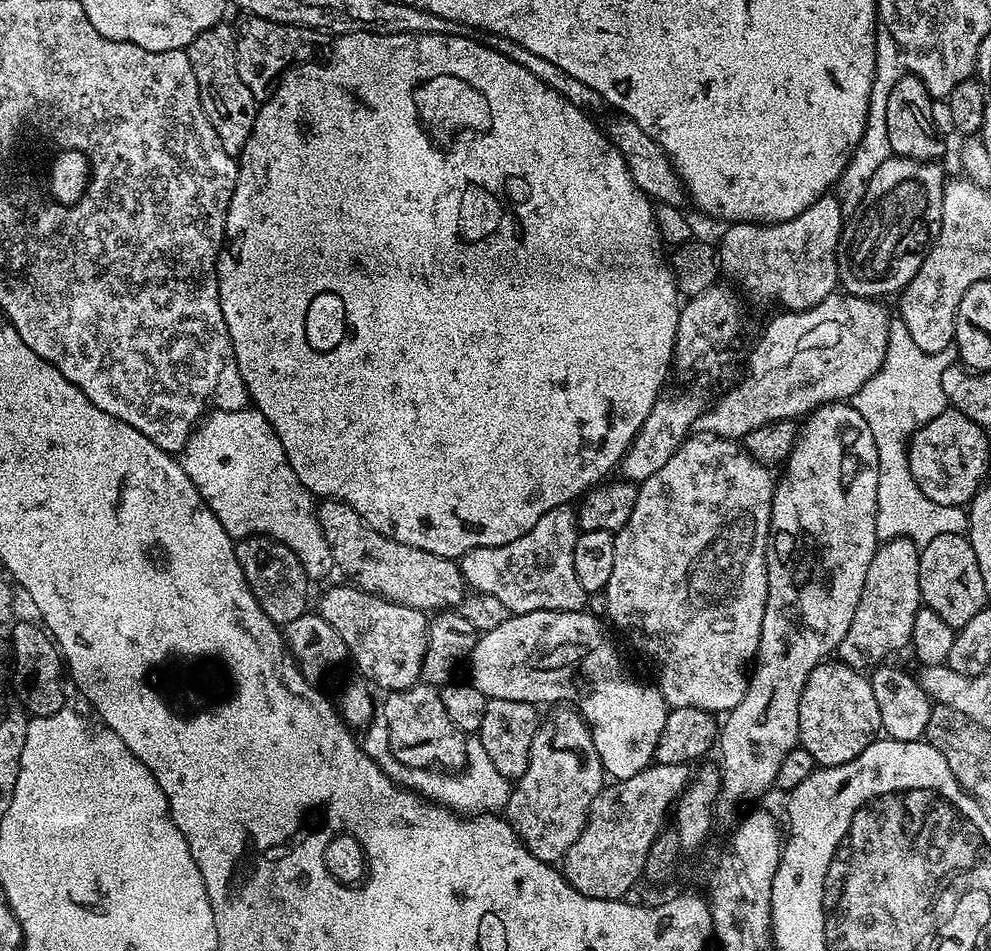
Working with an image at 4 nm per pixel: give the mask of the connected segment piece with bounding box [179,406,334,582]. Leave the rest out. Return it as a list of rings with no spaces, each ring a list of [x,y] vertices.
[[[249,406],[229,412],[209,411],[192,429],[192,437],[186,442],[179,461],[208,509],[216,515],[218,522],[222,522],[226,534],[230,534],[233,541],[243,536],[268,536],[271,540],[290,546],[290,550],[298,554],[312,582],[334,572],[330,546],[320,529],[317,501],[308,488],[302,486],[298,474],[294,474],[294,466],[290,466],[274,426],[266,422],[256,407]]]

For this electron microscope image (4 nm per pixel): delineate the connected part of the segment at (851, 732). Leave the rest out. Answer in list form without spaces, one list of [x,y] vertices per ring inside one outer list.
[[[822,662],[810,674],[802,690],[802,702],[798,706],[798,730],[799,747],[805,748],[815,758],[817,765],[833,768],[858,758],[858,754],[862,754],[862,750],[866,750],[866,746],[870,746],[881,731],[878,702],[874,699],[871,679],[848,664]]]

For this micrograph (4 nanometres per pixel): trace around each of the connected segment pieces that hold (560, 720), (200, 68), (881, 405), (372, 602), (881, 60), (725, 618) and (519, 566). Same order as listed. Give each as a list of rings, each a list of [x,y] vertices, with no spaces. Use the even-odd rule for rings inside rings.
[[[555,707],[543,717],[531,743],[526,773],[509,791],[504,816],[528,852],[554,864],[569,852],[588,819],[593,796],[605,787],[606,773],[592,741],[592,732],[577,709]]]
[[[218,23],[210,30],[198,34],[198,38],[188,44],[186,51],[190,66],[194,66],[194,78],[198,82],[202,110],[216,128],[222,150],[226,150],[226,154],[239,157],[256,121],[258,102],[254,94],[250,94],[246,82],[242,82],[242,77],[238,75],[236,29],[231,23]]]
[[[896,318],[888,325],[888,345],[880,369],[858,390],[850,403],[853,408],[866,418],[866,426],[870,426],[870,434],[874,434],[874,446],[878,446],[878,506],[876,507],[876,538],[877,541],[893,540],[906,537],[918,546],[929,544],[938,534],[964,534],[968,531],[968,513],[963,507],[942,506],[930,502],[922,490],[918,490],[918,482],[914,482],[914,474],[910,474],[908,461],[908,441],[926,422],[938,418],[949,407],[946,394],[942,390],[942,370],[954,362],[951,347],[940,352],[923,352],[916,345],[914,338],[906,330],[903,320]]]
[[[343,582],[337,588],[328,588],[320,596],[320,605],[318,605],[318,611],[322,618],[326,618],[326,622],[330,622],[330,626],[334,626],[334,630],[338,630],[338,634],[342,637],[342,642],[346,642],[348,647],[348,654],[351,663],[356,663],[356,668],[365,676],[368,680],[373,680],[378,687],[384,688],[385,693],[401,692],[407,688],[414,687],[420,680],[420,671],[422,670],[422,662],[424,661],[424,655],[426,654],[426,646],[428,645],[428,626],[430,623],[429,617],[425,613],[421,612],[418,608],[411,608],[405,604],[396,604],[392,600],[385,600],[383,596],[374,592],[364,592],[362,589],[353,586],[351,583]]]
[[[877,27],[874,82],[872,83],[872,93],[870,94],[866,130],[854,150],[854,154],[848,159],[846,170],[840,175],[838,181],[838,189],[840,188],[838,199],[840,201],[840,209],[845,218],[850,218],[856,213],[862,198],[866,194],[866,186],[870,186],[870,178],[874,178],[874,170],[878,170],[878,166],[882,166],[882,162],[886,162],[889,156],[892,155],[890,138],[886,135],[886,102],[890,98],[890,90],[894,90],[894,85],[897,84],[898,78],[902,78],[905,74],[906,69],[900,57],[898,42],[894,42],[894,38],[888,28]],[[852,192],[856,193],[852,196]]]
[[[703,434],[693,435],[691,438],[684,441],[674,454],[674,458],[670,458],[670,462],[666,462],[666,466],[662,466],[662,470],[658,470],[658,474],[650,474],[650,478],[646,478],[639,485],[639,492],[637,494],[637,504],[634,506],[633,514],[630,515],[630,520],[615,533],[616,541],[614,542],[614,570],[610,573],[610,582],[606,589],[606,597],[608,596],[608,616],[612,619],[612,624],[618,631],[624,632],[624,636],[637,648],[638,651],[644,655],[646,663],[652,667],[652,672],[656,675],[654,679],[655,687],[659,688],[662,698],[668,704],[669,709],[673,708],[701,708],[713,714],[727,714],[732,709],[738,706],[740,696],[734,694],[732,696],[732,683],[743,685],[746,680],[746,669],[749,667],[750,661],[755,657],[758,650],[758,642],[762,634],[762,618],[764,617],[764,593],[766,591],[766,581],[764,578],[764,549],[768,543],[768,531],[770,530],[770,514],[772,513],[772,495],[776,489],[774,483],[774,476],[771,476],[769,465],[760,464],[751,456],[743,443],[734,440],[723,440],[721,436],[706,436]]]
[[[563,504],[554,510],[546,510],[538,522],[522,538],[506,542],[502,546],[475,548],[459,557],[460,572],[464,575],[465,585],[472,592],[494,594],[508,607],[509,613],[521,612],[583,612],[586,593],[578,583],[578,574],[574,574],[574,546],[578,535],[576,508],[572,504]]]

